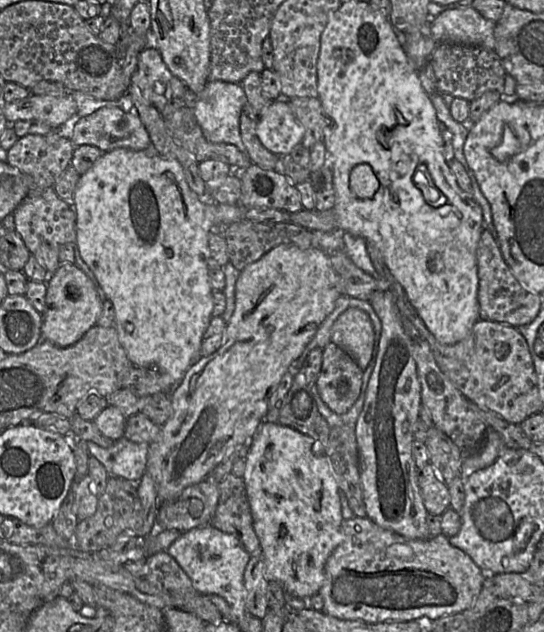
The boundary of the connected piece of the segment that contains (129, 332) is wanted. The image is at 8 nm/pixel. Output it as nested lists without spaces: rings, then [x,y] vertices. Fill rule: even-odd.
[[[117,148],[104,154],[80,179],[74,192],[73,209],[76,214],[76,244],[81,258],[94,273],[105,297],[112,302],[115,311],[114,326],[117,330],[120,344],[134,366],[152,367],[166,373],[179,383],[187,370],[200,358],[202,337],[212,318],[213,288],[208,274],[208,237],[211,228],[217,224],[230,225],[245,218],[244,209],[239,204],[203,203],[187,184],[182,166],[175,158],[153,156],[143,150]]]

